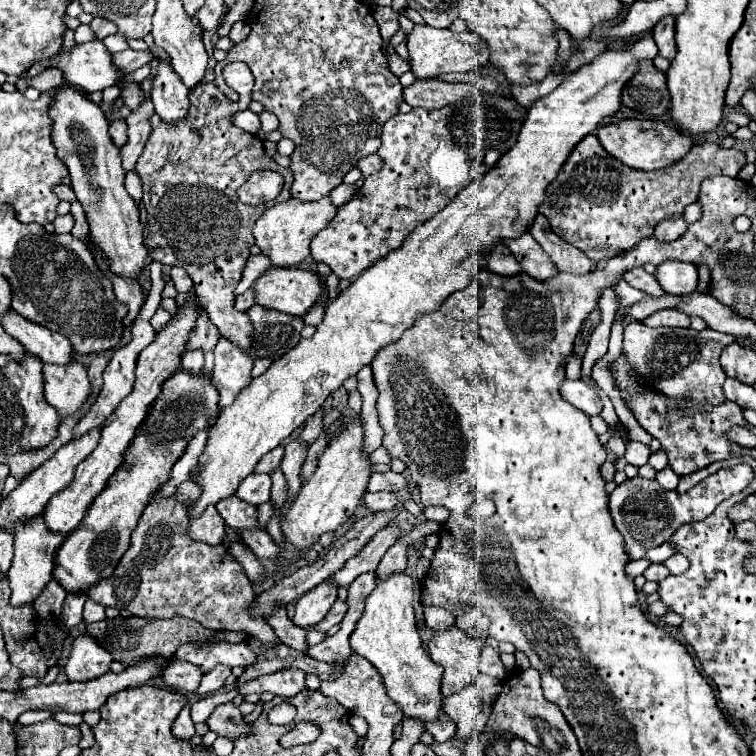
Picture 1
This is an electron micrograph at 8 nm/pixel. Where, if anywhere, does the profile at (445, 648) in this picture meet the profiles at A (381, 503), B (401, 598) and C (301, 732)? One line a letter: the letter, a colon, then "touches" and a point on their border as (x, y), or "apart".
A: apart
B: touches (439, 667)
C: apart

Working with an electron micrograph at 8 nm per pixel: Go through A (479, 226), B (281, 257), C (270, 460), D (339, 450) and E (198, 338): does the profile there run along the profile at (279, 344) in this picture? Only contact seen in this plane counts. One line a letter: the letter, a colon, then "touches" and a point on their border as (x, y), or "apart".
A: touches (288, 350)
B: apart
C: apart
D: apart
E: apart

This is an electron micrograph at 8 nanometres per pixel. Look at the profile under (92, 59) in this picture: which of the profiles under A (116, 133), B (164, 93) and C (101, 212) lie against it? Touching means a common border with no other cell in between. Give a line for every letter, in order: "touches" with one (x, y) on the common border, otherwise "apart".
A: apart
B: apart
C: touches (72, 85)

